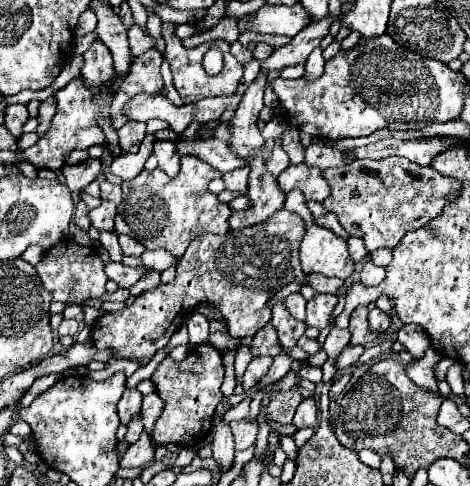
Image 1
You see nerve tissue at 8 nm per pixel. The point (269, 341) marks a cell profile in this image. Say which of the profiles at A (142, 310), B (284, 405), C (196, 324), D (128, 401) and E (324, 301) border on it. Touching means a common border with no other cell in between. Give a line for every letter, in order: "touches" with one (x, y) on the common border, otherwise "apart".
A: touches (259, 329)
B: apart
C: apart
D: apart
E: apart

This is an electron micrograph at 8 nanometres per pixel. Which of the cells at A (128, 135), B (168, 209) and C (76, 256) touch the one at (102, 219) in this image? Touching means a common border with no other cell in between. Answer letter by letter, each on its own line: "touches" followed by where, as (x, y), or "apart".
A: apart
B: touches (114, 216)
C: apart

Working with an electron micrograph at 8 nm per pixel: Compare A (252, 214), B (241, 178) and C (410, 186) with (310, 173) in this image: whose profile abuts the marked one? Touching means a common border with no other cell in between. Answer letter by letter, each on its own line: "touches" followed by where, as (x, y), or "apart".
A: touches (278, 185)
B: apart
C: touches (328, 183)

